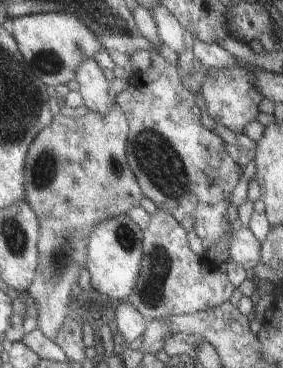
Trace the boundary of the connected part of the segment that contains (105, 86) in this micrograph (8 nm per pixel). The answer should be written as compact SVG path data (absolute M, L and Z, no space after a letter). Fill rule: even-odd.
M94 58L82 60L75 69L75 82L89 110L106 113L116 102L109 96L110 82Z

